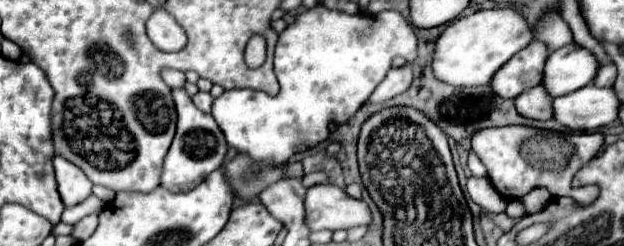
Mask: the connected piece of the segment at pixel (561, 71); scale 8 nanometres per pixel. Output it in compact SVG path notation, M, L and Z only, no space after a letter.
M572 43L548 55L544 65L542 85L550 97L568 95L584 85L588 85L596 75L598 63L594 55Z

